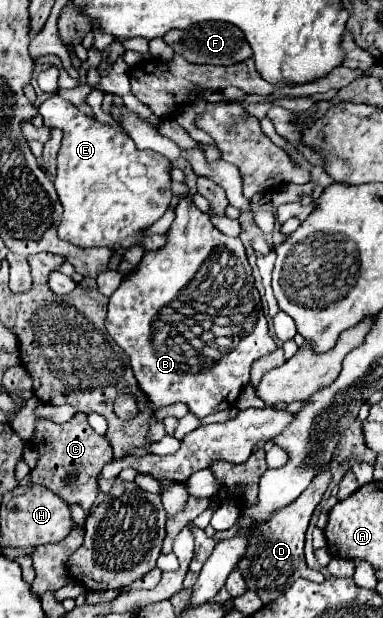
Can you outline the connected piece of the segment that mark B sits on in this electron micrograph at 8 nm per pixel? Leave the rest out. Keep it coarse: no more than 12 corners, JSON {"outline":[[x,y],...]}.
{"outline":[[188,198],[110,296],[152,408],[234,406],[276,350],[242,242]]}

